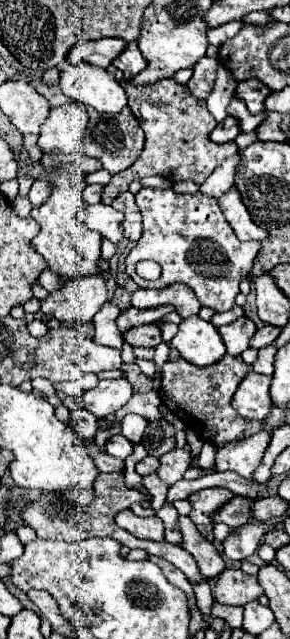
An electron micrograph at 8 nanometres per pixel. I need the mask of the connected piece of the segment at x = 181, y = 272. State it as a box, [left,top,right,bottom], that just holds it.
[126,188,260,312]

